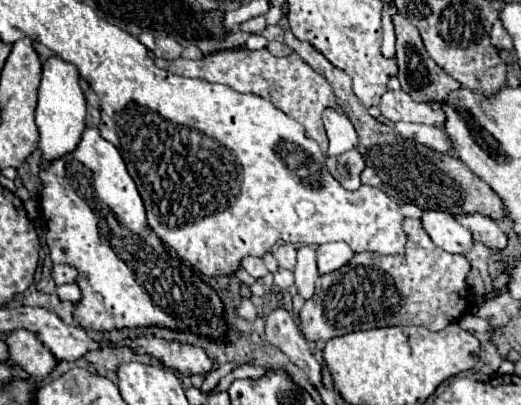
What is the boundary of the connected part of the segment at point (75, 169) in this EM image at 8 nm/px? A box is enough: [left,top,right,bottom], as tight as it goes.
[39,126,227,340]

